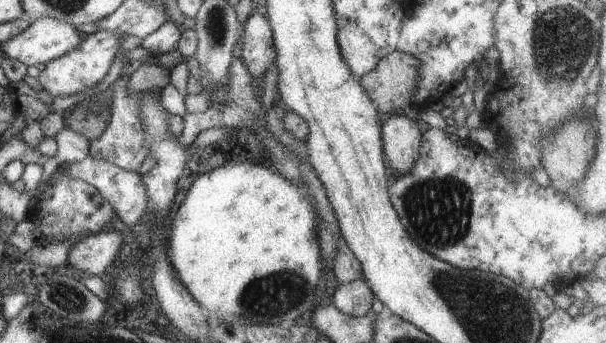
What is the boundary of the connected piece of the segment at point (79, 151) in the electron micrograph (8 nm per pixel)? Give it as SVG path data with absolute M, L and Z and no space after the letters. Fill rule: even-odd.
M64 127L55 135L54 139L58 149L57 155L51 162L52 166L80 161L89 156L90 141L70 128Z

